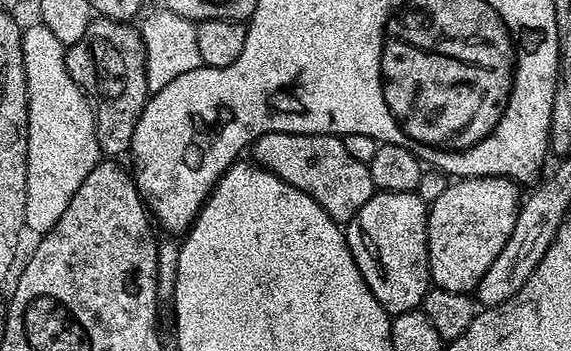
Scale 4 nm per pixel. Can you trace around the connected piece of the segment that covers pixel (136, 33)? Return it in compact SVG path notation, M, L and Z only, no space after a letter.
M94 17L87 32L83 32L83 40L66 49L65 63L67 72L71 72L71 80L79 84L93 105L102 155L124 155L135 136L135 124L139 124L139 116L151 97L140 29L127 22L118 22L115 18Z

